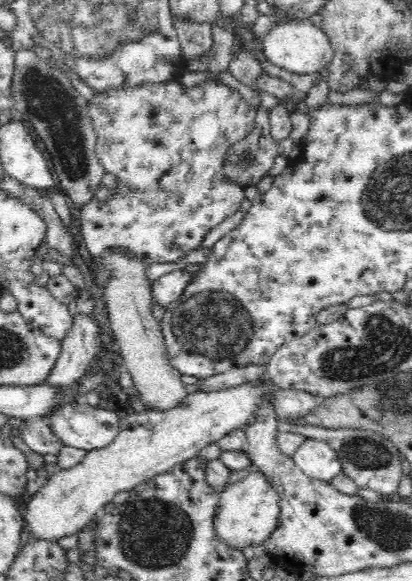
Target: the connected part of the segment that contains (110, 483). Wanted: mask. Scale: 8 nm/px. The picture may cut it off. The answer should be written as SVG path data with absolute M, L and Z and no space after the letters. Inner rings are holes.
M249 383L223 392L195 392L185 395L185 398L164 411L151 410L143 414L129 414L121 420L121 430L117 433L111 444L88 451L83 462L69 468L61 468L48 478L47 483L40 488L33 488L31 499L25 508L23 516L23 540L35 539L36 542L57 543L57 540L77 534L85 524L102 512L102 507L115 498L119 492L130 491L143 481L167 472L175 464L197 456L203 448L229 434L231 431L244 428L251 420L251 412L255 410L255 402L259 396L264 395L264 390L251 386Z

